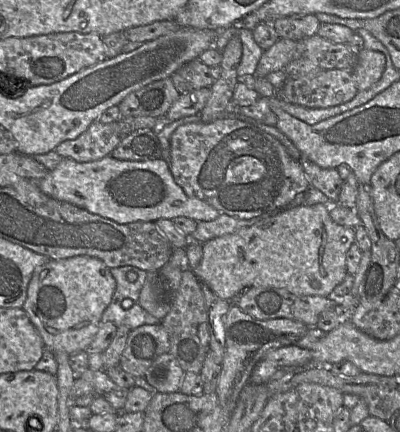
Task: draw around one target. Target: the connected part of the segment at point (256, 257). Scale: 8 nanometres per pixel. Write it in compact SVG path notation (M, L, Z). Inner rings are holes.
M303 204L296 206L285 211L280 212L279 214L264 219L252 226L242 228L241 230L227 234L224 236L216 237L211 240L208 240L202 244L202 259L200 263L192 269L195 276L206 284L218 297L223 300L232 301L236 299L243 291L256 286L263 287L274 287L278 289L284 289L289 293L294 295L313 295L313 296L333 296L333 290L338 286L348 274L346 267L346 254L355 242L355 230L353 227L347 227L337 224L332 220L329 214L329 207L326 204L314 204L307 205Z

